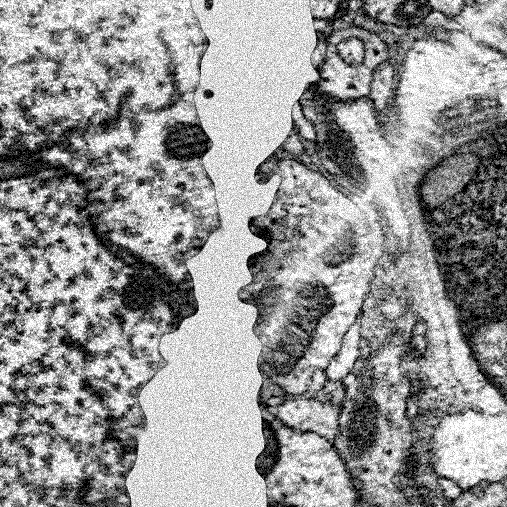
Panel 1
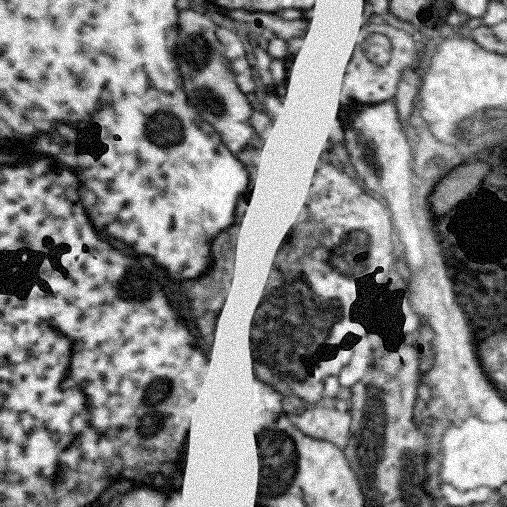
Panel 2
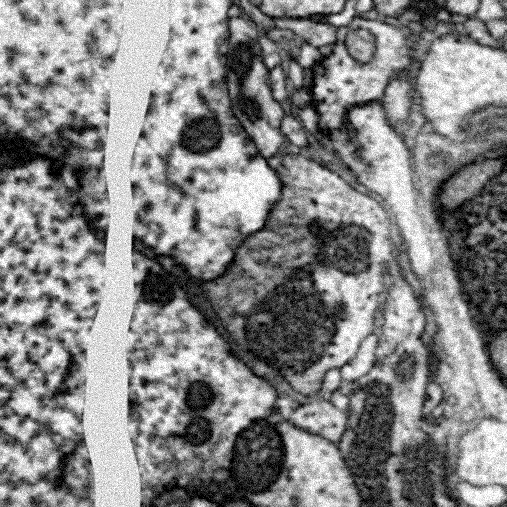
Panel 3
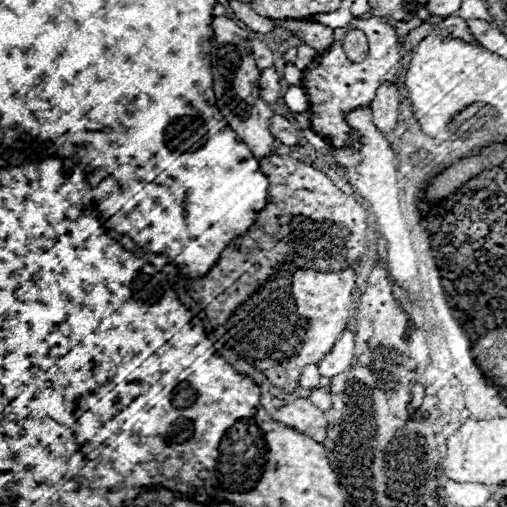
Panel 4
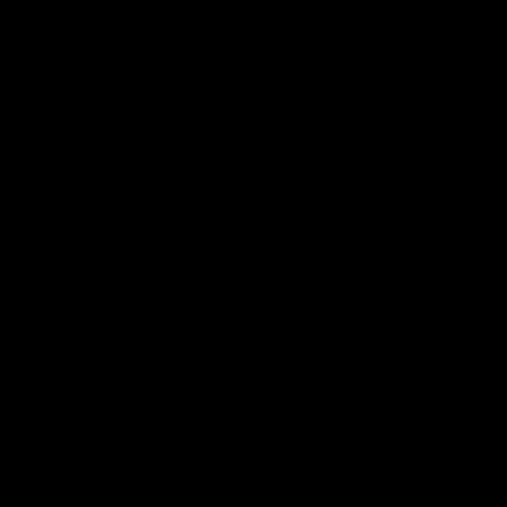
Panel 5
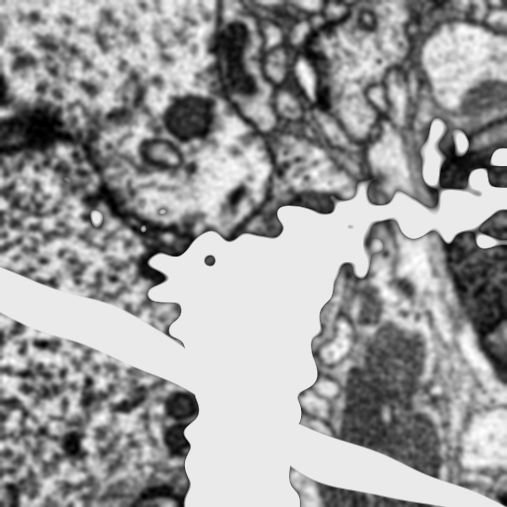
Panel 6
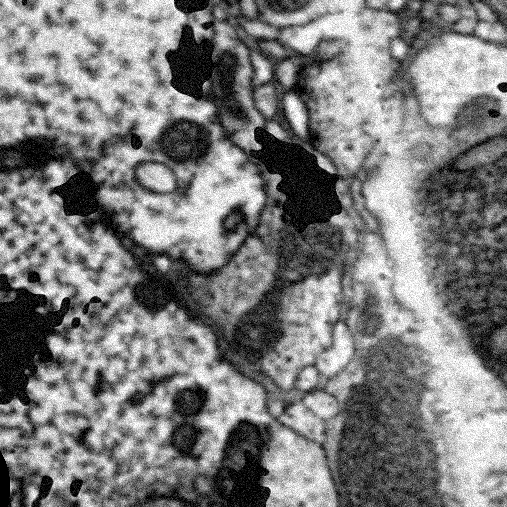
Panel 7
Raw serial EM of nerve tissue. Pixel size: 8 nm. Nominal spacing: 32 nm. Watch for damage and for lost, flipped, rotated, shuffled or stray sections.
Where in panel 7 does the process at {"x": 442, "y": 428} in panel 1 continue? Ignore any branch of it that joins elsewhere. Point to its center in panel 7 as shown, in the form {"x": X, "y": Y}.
{"x": 499, "y": 442}

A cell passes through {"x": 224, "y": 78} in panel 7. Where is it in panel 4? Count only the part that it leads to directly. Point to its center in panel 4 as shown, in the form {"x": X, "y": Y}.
{"x": 237, "y": 79}

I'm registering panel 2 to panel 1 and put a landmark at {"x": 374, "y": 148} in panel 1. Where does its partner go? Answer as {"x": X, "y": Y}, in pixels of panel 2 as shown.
{"x": 395, "y": 145}

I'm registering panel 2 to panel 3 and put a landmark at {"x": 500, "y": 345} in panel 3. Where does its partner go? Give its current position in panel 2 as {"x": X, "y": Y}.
{"x": 493, "y": 346}

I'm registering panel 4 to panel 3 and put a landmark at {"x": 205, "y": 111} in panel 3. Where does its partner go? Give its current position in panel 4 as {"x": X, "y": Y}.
{"x": 189, "y": 111}

